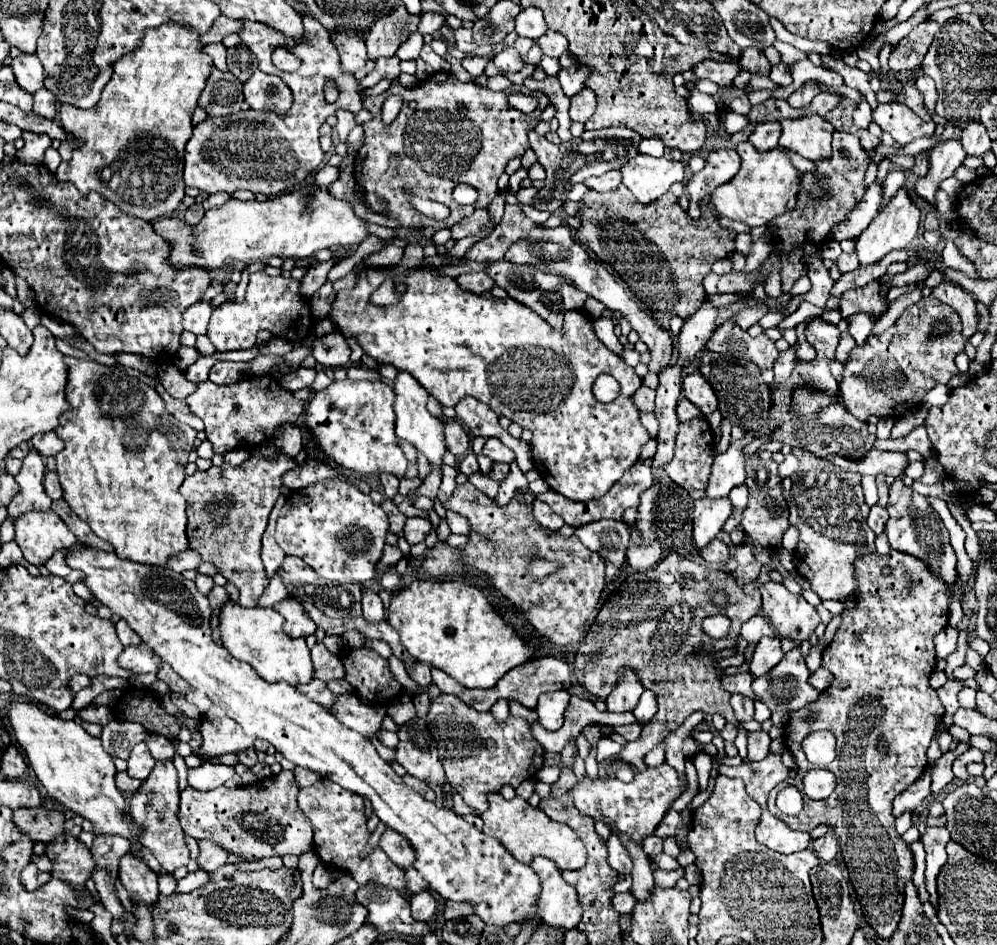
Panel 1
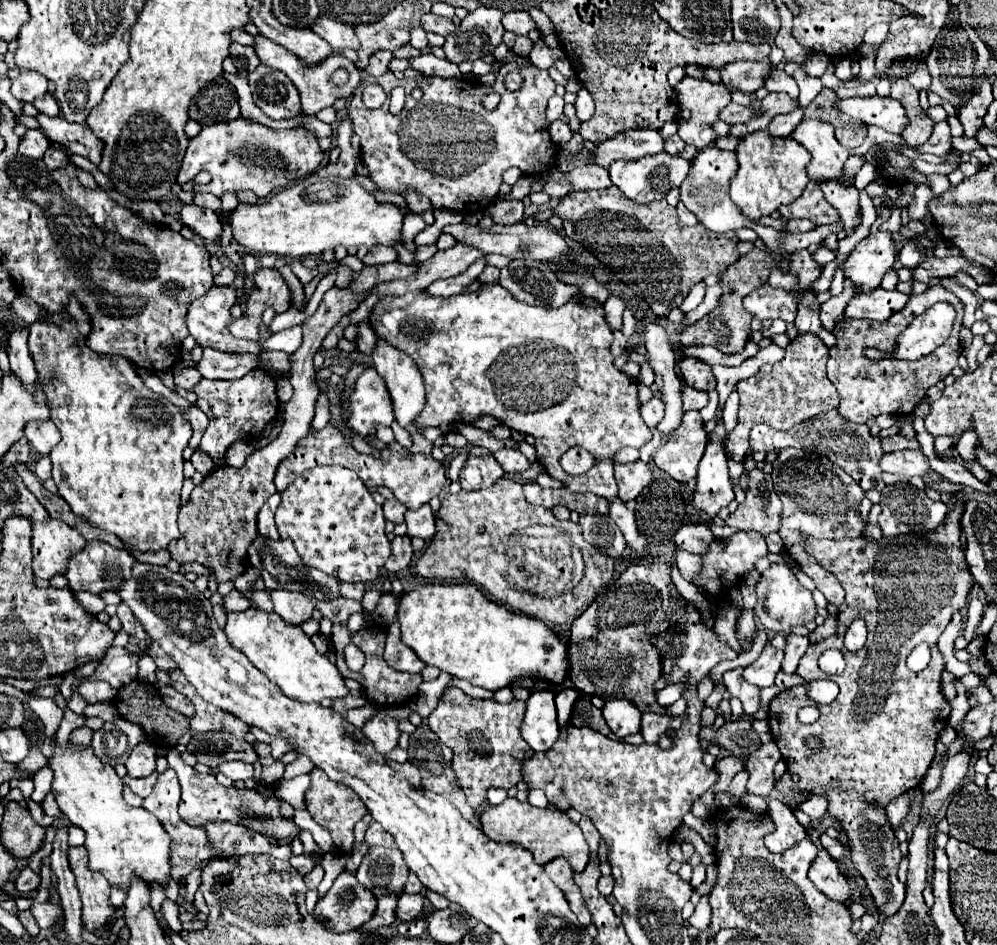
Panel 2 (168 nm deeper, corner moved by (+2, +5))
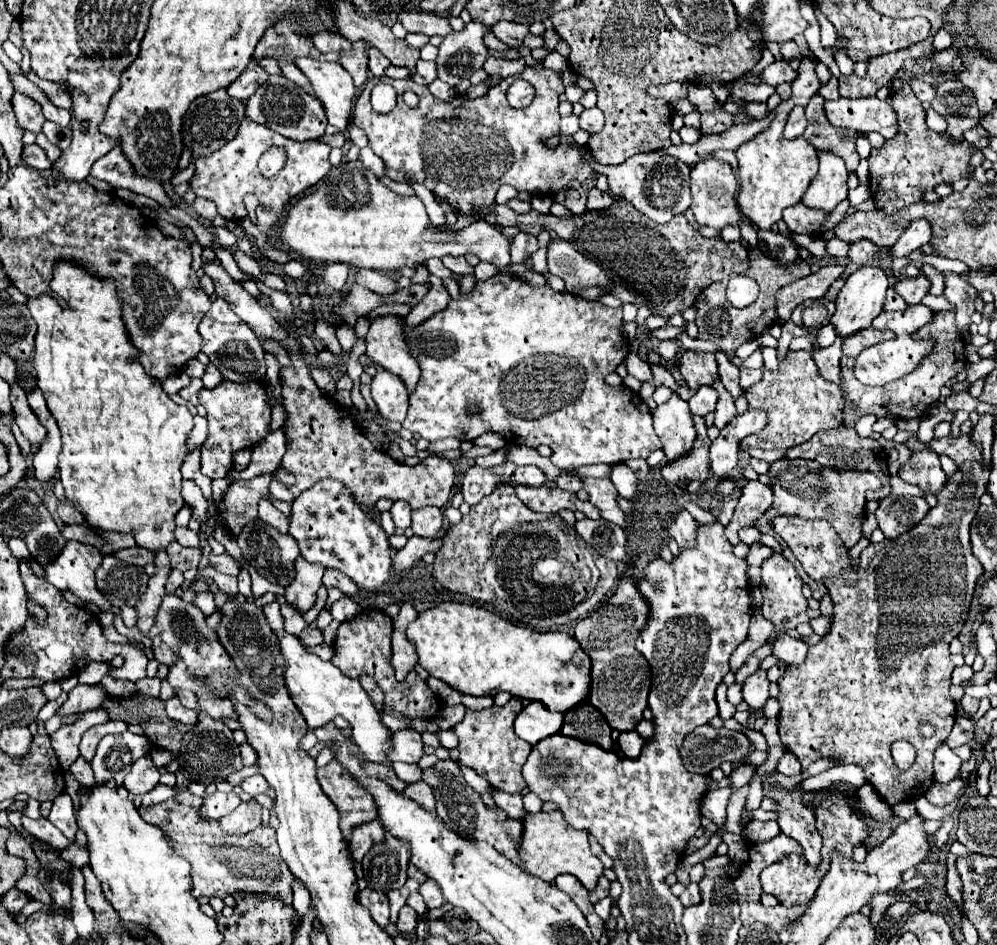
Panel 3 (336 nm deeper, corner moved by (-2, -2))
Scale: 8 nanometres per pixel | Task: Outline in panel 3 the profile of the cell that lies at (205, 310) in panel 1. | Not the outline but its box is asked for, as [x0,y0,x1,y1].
[198,297,266,381]

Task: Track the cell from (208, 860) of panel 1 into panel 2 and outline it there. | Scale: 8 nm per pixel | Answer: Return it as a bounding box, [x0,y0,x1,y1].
[206,822,270,854]

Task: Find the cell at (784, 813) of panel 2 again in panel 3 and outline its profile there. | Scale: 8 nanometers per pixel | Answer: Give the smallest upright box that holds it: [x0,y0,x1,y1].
[730,765,756,789]

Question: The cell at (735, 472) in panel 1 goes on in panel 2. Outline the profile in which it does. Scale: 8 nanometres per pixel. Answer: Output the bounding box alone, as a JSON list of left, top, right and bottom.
[726,334,838,460]

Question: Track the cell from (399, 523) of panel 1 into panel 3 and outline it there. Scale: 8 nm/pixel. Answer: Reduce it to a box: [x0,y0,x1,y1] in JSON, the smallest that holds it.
[390,501,410,529]

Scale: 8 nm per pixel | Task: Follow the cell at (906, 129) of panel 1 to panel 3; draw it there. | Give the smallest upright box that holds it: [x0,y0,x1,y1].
[824,97,898,139]

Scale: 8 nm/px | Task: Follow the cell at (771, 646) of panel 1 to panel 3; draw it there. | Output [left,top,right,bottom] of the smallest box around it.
[742,669,770,709]

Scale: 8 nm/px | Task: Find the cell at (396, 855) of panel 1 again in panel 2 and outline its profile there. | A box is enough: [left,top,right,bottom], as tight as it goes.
[364,822,396,846]

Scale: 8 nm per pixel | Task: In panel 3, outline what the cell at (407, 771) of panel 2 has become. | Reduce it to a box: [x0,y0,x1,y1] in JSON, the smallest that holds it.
[362,763,410,791]

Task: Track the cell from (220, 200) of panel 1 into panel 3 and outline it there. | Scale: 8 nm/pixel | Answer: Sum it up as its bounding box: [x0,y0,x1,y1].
[192,197,218,221]

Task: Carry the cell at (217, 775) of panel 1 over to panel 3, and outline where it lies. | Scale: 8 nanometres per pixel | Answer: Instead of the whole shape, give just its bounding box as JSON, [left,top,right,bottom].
[240,775,268,797]

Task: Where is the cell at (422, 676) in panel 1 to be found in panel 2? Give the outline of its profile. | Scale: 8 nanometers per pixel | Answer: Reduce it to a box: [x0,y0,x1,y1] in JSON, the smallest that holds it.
[384,620,426,672]

